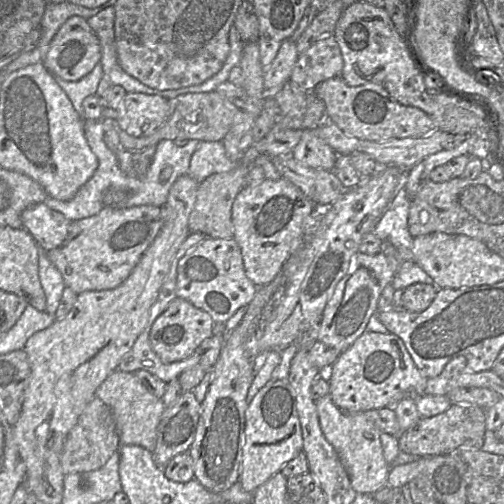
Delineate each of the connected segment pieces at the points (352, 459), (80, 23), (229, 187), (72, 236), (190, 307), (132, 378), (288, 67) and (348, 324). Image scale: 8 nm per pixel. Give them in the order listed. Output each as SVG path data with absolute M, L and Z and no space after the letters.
M325 396L315 401L321 430L335 449L343 464L352 488L358 494L374 494L387 485L390 467L384 459L380 442L382 433L364 413L343 413Z
M73 16L57 32L42 63L54 76L67 81L78 81L89 74L101 62L101 58L100 41L87 19Z
M248 148L237 166L228 172L209 176L199 183L194 208L189 217L190 233L203 233L208 238L233 239L232 206L238 193L246 186L246 178L262 153L257 148Z
M163 206L104 207L94 216L71 222L63 245L46 253L61 273L65 286L76 294L110 290L128 278L162 226Z
M176 298L153 323L150 343L163 363L173 363L188 358L204 340L213 335L213 327L214 321L207 312L183 298Z
M113 371L98 387L96 397L102 400L111 410L115 420L121 446L139 445L151 453L157 442L157 428L166 406L162 399L151 394L134 373Z
M289 38L281 43L272 63L264 68L264 88L268 96L274 97L284 84L291 80L298 55L296 42Z
M357 252L351 259L346 275L338 282L327 302L320 322L318 340L343 352L366 332L371 316L378 311L379 297L395 276L385 254L368 255Z

